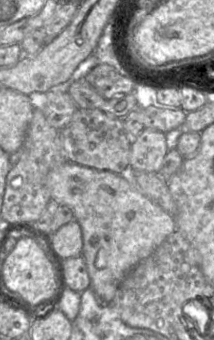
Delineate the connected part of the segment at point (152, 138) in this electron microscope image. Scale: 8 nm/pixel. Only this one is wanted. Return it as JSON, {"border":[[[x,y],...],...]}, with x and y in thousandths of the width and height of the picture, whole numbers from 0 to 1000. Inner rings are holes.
{"border":[[[678,376],[636,409],[612,406],[607,491],[626,506],[743,509],[785,444],[776,391]]]}

